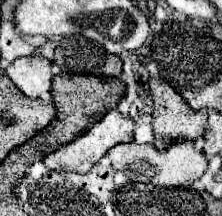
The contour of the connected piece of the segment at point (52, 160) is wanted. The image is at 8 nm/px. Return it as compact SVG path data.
M112 109L108 111L102 121L98 121L92 129L88 129L84 135L76 137L74 141L66 143L64 147L60 147L58 151L46 155L44 163L50 167L50 169L64 169L64 171L76 171L76 173L88 173L90 167L94 163L98 163L106 153L108 149L112 149L114 145L118 143L130 143L132 141L132 131L134 131L134 121L126 115L122 115L120 111Z

